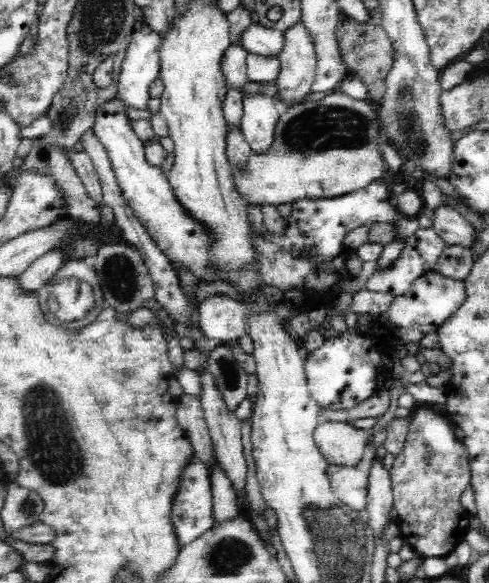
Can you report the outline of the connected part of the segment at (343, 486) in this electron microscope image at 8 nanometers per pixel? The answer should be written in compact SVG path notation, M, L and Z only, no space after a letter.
M378 437L371 438L371 446L366 446L363 462L357 466L339 467L329 465L326 469L334 496L343 505L355 511L366 509L367 484L370 476L371 458L376 455Z

